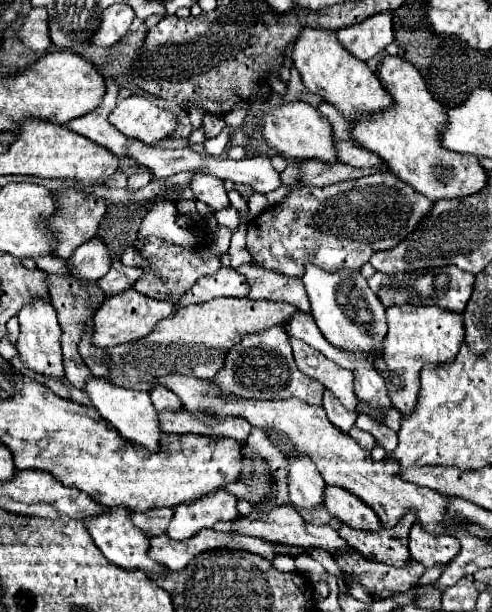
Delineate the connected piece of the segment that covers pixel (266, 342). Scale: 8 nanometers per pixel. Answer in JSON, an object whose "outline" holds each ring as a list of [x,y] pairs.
{"outline":[[[267,329],[265,333],[255,333],[253,337],[245,337],[233,353],[225,359],[221,373],[215,377],[217,385],[221,385],[223,393],[229,397],[249,397],[249,399],[291,399],[297,397],[309,405],[321,405],[325,387],[317,381],[305,377],[291,353],[289,335],[283,329]]]}

